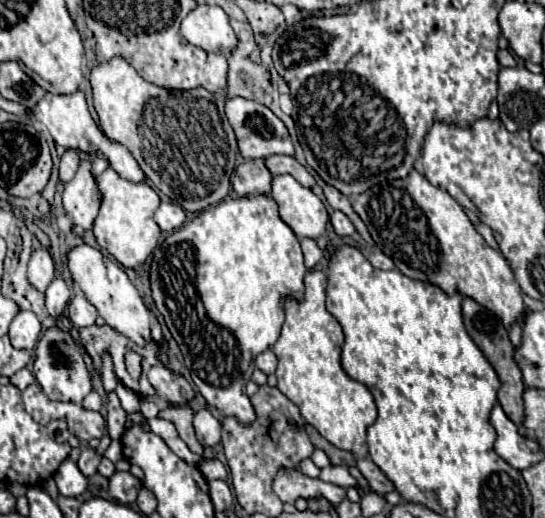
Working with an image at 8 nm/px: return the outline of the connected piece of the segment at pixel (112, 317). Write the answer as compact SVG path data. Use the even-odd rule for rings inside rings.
M78 245L68 253L68 269L72 273L72 279L82 287L86 299L98 309L106 325L110 325L120 335L128 337L140 347L152 341L152 335L150 335L152 313L142 303L138 289L132 285L132 281L128 279L122 267L118 267L114 261L104 257L98 249L92 249L88 245Z

